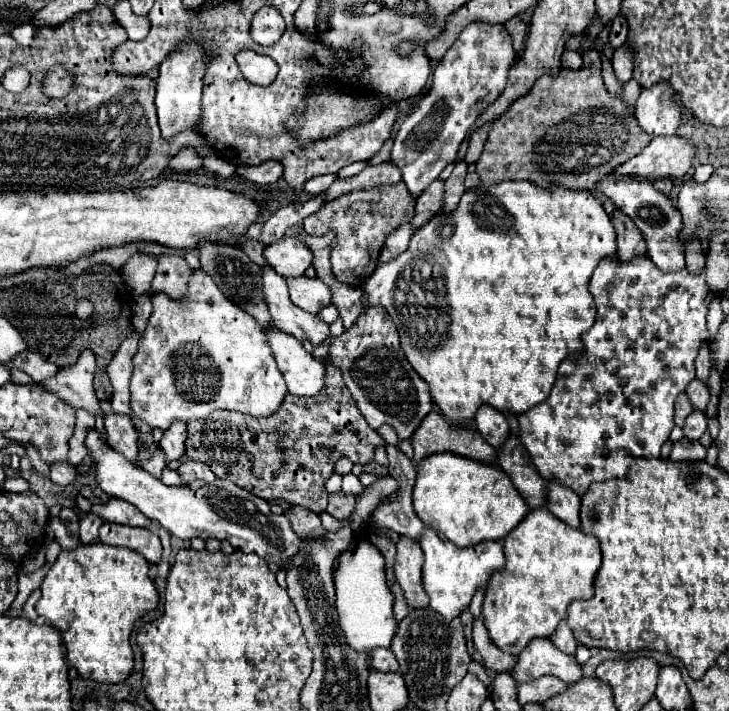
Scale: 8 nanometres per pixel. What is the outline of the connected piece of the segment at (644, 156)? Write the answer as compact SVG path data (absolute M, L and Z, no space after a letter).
M678 135L654 137L640 155L622 163L614 173L618 173L618 177L638 177L642 181L678 179L688 173L694 157L696 147L692 141Z

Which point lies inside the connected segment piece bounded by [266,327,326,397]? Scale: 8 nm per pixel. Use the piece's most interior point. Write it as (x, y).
(304, 375)

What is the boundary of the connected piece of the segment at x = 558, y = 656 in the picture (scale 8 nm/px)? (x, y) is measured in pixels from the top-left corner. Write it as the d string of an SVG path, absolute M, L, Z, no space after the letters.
M534 639L518 655L518 665L514 667L512 677L522 683L544 675L556 675L566 683L574 683L584 677L582 665L574 661L574 655L562 653L550 639Z

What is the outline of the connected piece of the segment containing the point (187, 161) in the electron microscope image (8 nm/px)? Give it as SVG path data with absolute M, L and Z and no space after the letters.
M182 149L176 157L170 161L172 171L196 171L202 167L202 159L194 153L194 149Z

